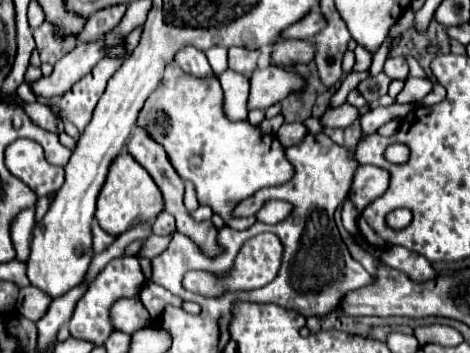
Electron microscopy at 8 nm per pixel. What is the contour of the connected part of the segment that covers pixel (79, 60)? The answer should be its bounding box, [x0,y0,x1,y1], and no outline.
[29,44,103,98]

